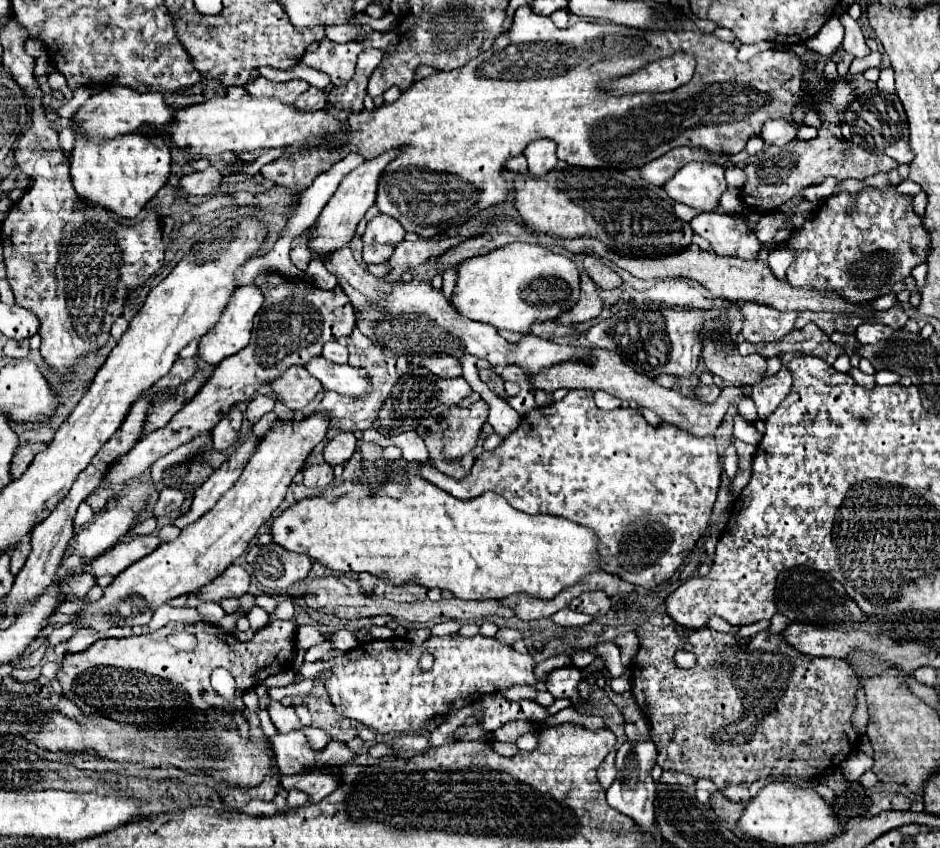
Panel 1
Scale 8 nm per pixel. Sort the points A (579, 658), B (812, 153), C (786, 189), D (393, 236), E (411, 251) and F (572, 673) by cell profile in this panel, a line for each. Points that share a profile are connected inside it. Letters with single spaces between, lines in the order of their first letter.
A
B C
D
E
F

